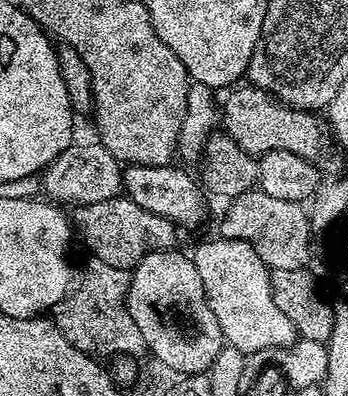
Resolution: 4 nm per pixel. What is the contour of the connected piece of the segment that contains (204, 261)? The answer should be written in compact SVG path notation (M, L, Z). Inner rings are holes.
M214 237L192 253L210 309L222 327L225 342L251 355L264 349L284 348L297 340L293 323L274 303L271 270L254 247L244 240Z

